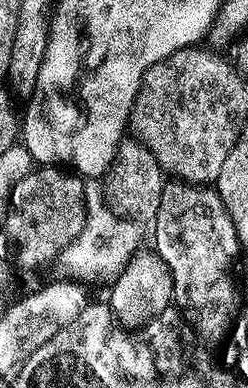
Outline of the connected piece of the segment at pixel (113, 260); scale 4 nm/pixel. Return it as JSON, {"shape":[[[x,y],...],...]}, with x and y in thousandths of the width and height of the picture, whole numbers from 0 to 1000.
{"shape":[[[423,518],[363,521],[331,595],[250,644],[242,678],[266,693],[262,714],[331,732],[427,727],[476,714],[532,660],[577,631],[573,593],[536,562],[488,562],[427,534]]]}

